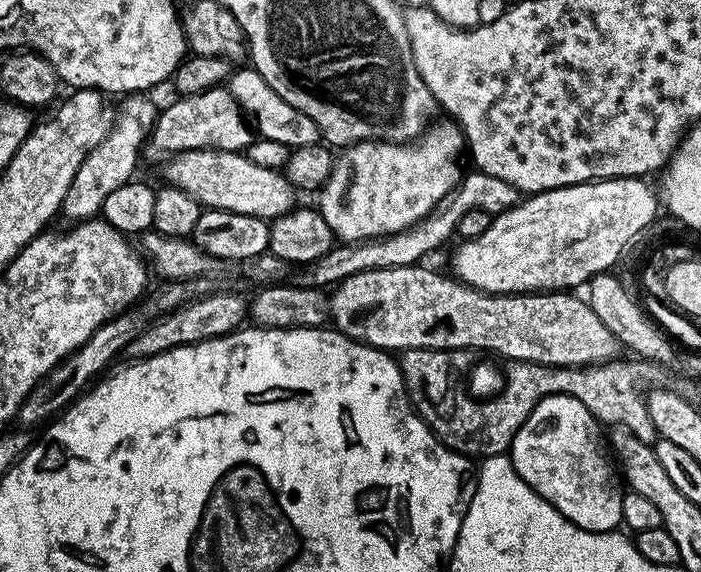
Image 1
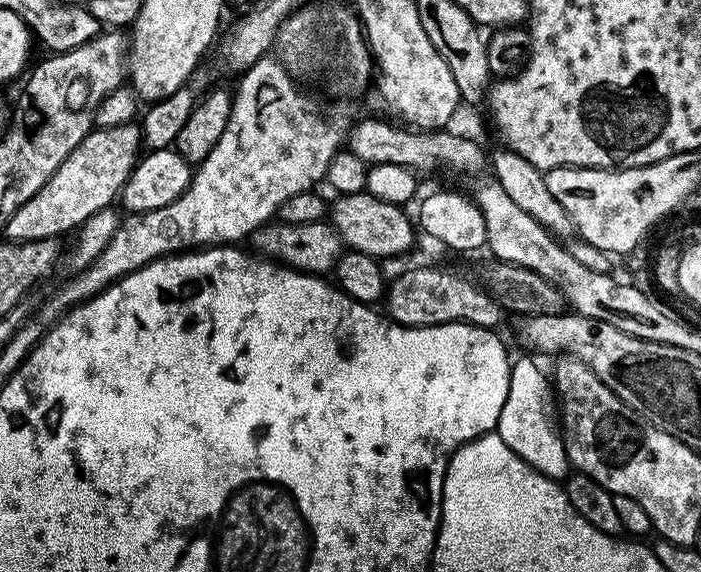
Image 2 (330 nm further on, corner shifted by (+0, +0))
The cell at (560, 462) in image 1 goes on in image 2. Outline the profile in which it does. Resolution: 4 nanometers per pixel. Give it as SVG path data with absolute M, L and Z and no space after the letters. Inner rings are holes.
M532 360L515 361L510 374L510 390L502 406L498 434L518 458L527 462L535 472L560 482L569 475L570 461L564 448L564 437L558 423L558 404L546 372Z

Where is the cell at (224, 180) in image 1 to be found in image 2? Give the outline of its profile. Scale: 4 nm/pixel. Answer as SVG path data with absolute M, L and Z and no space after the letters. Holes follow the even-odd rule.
M367 190L340 196L337 201L330 208L330 223L351 251L385 258L384 256L400 256L411 246L414 220L404 213L407 211L401 205L382 202L382 198L374 198Z

